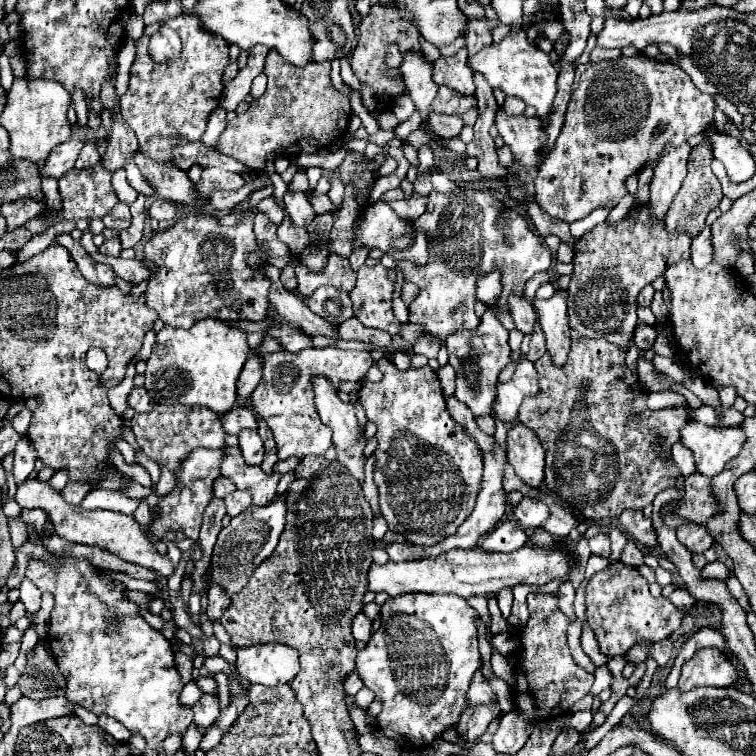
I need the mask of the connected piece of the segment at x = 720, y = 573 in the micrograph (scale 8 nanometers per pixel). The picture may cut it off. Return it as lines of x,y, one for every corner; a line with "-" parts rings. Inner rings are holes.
721,560
709,562
709,564
703,568
703,574
705,574
705,578
719,578
719,580
723,580
723,582
727,582
729,576
731,576
729,568
727,568

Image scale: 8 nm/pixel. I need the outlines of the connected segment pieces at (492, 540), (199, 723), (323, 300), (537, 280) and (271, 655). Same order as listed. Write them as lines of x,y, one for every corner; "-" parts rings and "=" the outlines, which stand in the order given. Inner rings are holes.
503,520
493,532
489,532
489,536
481,540
481,544
477,544
477,548
489,552
513,552
525,546
525,542
527,532
515,520
=
205,694
205,696
193,706
193,710
195,710
193,724
199,728
199,732
205,734
205,732
215,724
215,720
217,720
217,716
219,716
219,700
217,700
217,696
=
335,286
317,288
307,298
307,306
311,308
311,312
323,316
325,320
333,324
341,324
353,316
349,294
343,290
337,290
=
541,272
541,274
533,276
533,278
525,284
523,297
529,302
533,301
536,296
537,288
545,282
549,282
549,272
=
269,642
257,644
253,648
235,648
237,670
251,684
281,686
295,678
299,672
297,650
285,644

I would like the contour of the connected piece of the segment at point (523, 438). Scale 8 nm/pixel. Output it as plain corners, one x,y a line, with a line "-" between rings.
515,424
507,432
507,460
515,468
515,474
531,488
539,488
543,482
545,452
537,434
523,426

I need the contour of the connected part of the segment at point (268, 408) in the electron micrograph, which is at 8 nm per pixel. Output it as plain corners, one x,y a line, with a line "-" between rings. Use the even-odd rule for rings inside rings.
305,348
297,354
279,350
273,354
263,354
263,378
259,386
253,390
251,400
255,406
255,412
265,418
269,424
275,442
277,442
277,454
281,460
289,456
307,456
307,454
325,454
325,450
331,444
331,432
321,424
319,414
315,412
313,404
313,390
309,384
309,378
315,372
321,372
327,376
335,390
339,386
339,380
353,380
359,382
365,378
367,370
373,364
373,358
369,352
361,350
341,350
341,348

